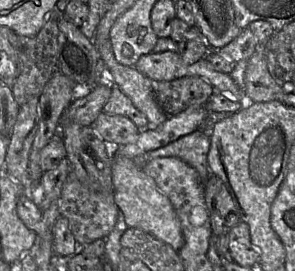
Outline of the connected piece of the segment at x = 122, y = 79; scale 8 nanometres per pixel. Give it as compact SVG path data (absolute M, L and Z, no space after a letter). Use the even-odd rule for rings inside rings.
M109 39L99 46L99 53L112 85L119 87L134 106L147 117L146 129L154 129L162 125L168 115L164 113L155 99L151 79L132 66L120 64L115 58Z

